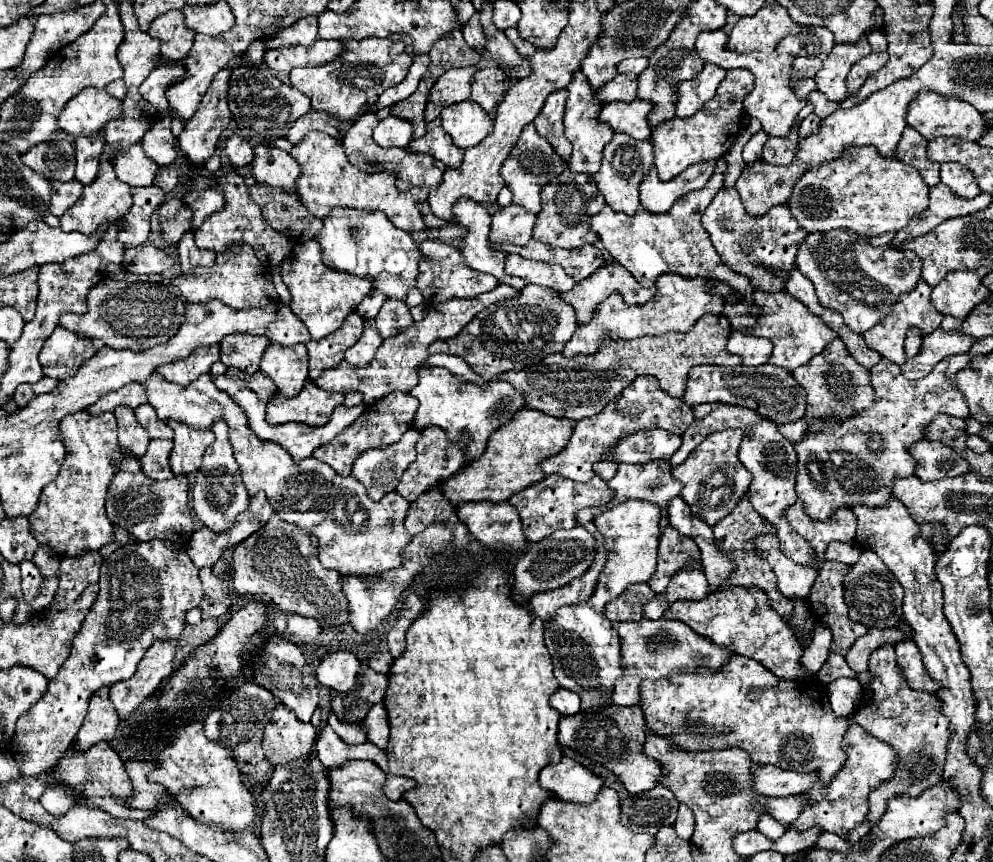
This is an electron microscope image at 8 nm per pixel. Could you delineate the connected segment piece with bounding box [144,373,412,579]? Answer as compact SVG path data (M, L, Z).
M154 373L144 381L144 387L148 391L150 405L156 409L156 415L162 421L174 419L198 429L210 429L218 419L226 421L234 457L240 465L242 481L250 497L258 491L264 491L274 511L284 515L284 521L316 535L320 547L318 557L326 569L370 579L404 565L402 549L410 543L412 535L408 535L402 525L408 511L408 501L396 491L374 503L366 495L362 483L358 483L354 477L338 475L330 465L318 461L316 457L306 457L302 463L294 463L284 447L258 439L250 431L242 407L238 407L238 403L234 403L226 391L218 391L208 373L200 375L188 387L164 381Z

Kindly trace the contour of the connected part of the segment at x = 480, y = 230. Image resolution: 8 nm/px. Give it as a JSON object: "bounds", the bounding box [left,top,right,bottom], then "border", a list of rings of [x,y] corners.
{"bounds":[450,199,526,289],"border":[[[458,199],[458,203],[454,203],[454,219],[450,225],[460,225],[466,229],[466,233],[462,235],[462,247],[460,247],[460,253],[462,257],[466,259],[466,265],[476,269],[476,271],[482,271],[482,273],[490,273],[494,275],[500,283],[508,283],[516,289],[522,289],[526,285],[526,281],[518,279],[518,277],[510,277],[504,273],[504,259],[508,256],[507,253],[502,251],[496,251],[492,249],[490,241],[488,241],[488,231],[490,231],[490,213],[480,205],[480,203],[474,203],[472,199]]]}

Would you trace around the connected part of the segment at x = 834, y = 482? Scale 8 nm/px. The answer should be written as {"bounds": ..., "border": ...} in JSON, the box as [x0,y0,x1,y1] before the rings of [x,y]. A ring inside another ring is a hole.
{"bounds":[794,353,970,523],"border":[[[966,353],[952,355],[948,359],[942,359],[938,365],[934,365],[934,369],[926,377],[922,377],[918,381],[910,381],[902,375],[902,371],[896,363],[890,363],[888,359],[880,359],[880,363],[874,365],[870,371],[872,387],[876,391],[876,399],[870,409],[850,417],[844,423],[814,423],[812,431],[820,431],[820,433],[812,433],[806,439],[802,439],[800,443],[794,443],[794,449],[798,453],[796,493],[798,493],[798,499],[804,503],[806,515],[814,517],[816,521],[826,523],[826,521],[830,521],[830,515],[834,515],[834,511],[840,507],[846,507],[846,509],[852,509],[854,505],[884,507],[886,501],[892,499],[890,487],[894,485],[894,481],[914,475],[916,463],[910,455],[910,447],[912,447],[912,443],[918,443],[924,439],[926,427],[934,421],[934,417],[942,415],[942,413],[948,413],[954,417],[968,417],[966,399],[954,387],[954,379],[952,379],[968,363],[970,363],[970,357]],[[866,435],[878,435],[882,439],[882,453],[870,451],[870,447],[866,447]]]}

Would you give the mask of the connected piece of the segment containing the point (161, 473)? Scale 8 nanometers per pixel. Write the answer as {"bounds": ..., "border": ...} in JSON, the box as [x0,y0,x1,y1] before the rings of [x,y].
{"bounds":[140,439,174,481],"border":[[[152,439],[148,443],[148,451],[140,459],[140,463],[142,463],[144,473],[150,479],[154,479],[154,481],[166,481],[166,479],[174,477],[174,473],[170,471],[170,465],[168,465],[170,451],[172,451],[172,441]]]}

